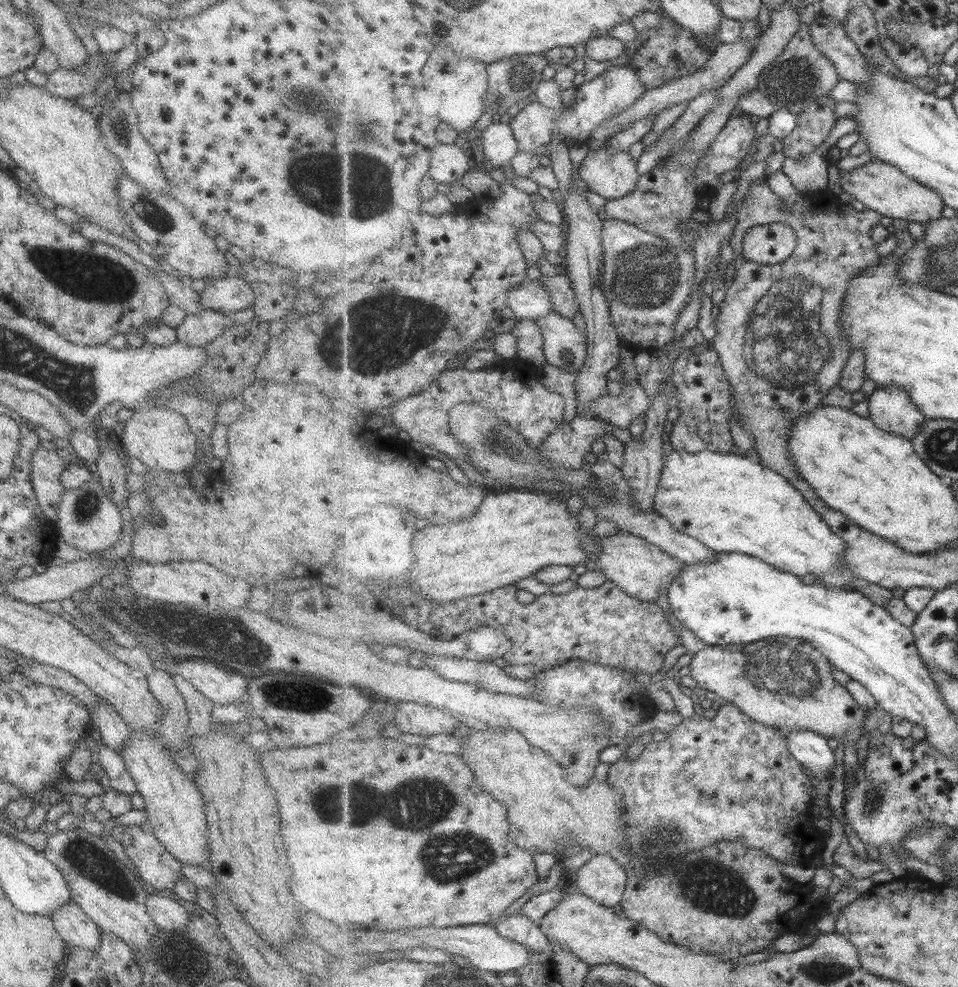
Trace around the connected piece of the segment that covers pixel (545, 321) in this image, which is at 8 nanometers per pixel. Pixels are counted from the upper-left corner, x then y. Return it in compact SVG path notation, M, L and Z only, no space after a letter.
M551 312L545 318L535 319L541 325L541 331L545 335L545 357L547 364L559 367L570 373L579 373L587 359L588 336L585 332L579 330L570 318L557 313Z

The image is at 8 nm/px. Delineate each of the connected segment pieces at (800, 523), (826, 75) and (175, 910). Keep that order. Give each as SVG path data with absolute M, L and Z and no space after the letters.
M672 450L666 464L656 497L654 512L665 516L676 530L701 538L701 542L717 553L741 553L761 558L777 570L807 576L817 575L821 584L839 591L854 591L855 573L843 565L841 556L847 541L832 531L813 505L785 475L778 474L747 456L704 451L690 454Z
M805 25L798 30L797 35L786 47L785 53L765 67L757 90L764 93L778 110L786 109L798 116L802 111L809 109L818 98L827 96L839 84L839 79L835 63L824 52L818 50L809 27Z
M161 893L148 894L144 903L145 909L155 921L158 930L171 933L186 930L187 911L177 901L167 898L164 893Z

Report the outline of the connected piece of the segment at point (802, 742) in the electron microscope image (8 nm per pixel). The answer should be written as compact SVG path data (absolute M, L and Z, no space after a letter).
M795 731L787 732L789 751L801 764L810 770L812 777L815 779L815 787L818 791L816 802L817 808L827 806L829 802L829 792L833 786L832 774L835 768L835 752L827 744L827 738L812 731Z

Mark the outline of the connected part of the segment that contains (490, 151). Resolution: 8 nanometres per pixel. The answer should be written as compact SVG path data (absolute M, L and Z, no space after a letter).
M492 122L481 136L487 166L512 166L511 160L519 152L519 141L515 138L510 124Z

